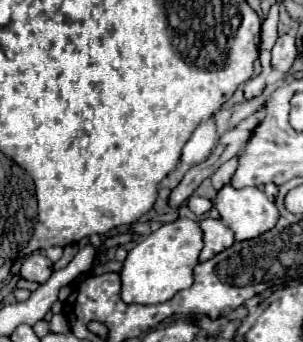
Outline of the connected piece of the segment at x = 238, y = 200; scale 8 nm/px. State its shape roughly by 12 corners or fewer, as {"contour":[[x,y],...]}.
{"contour":[[258,187],[218,191],[216,209],[236,241],[278,221]]}

